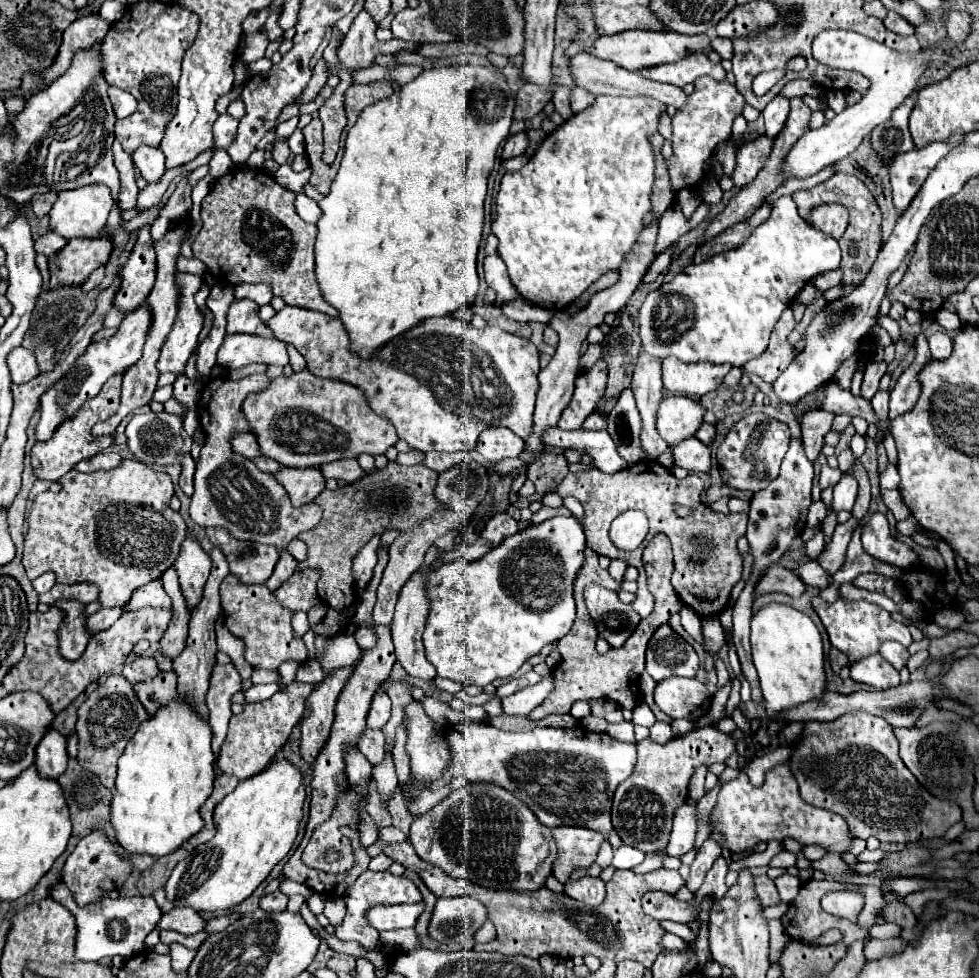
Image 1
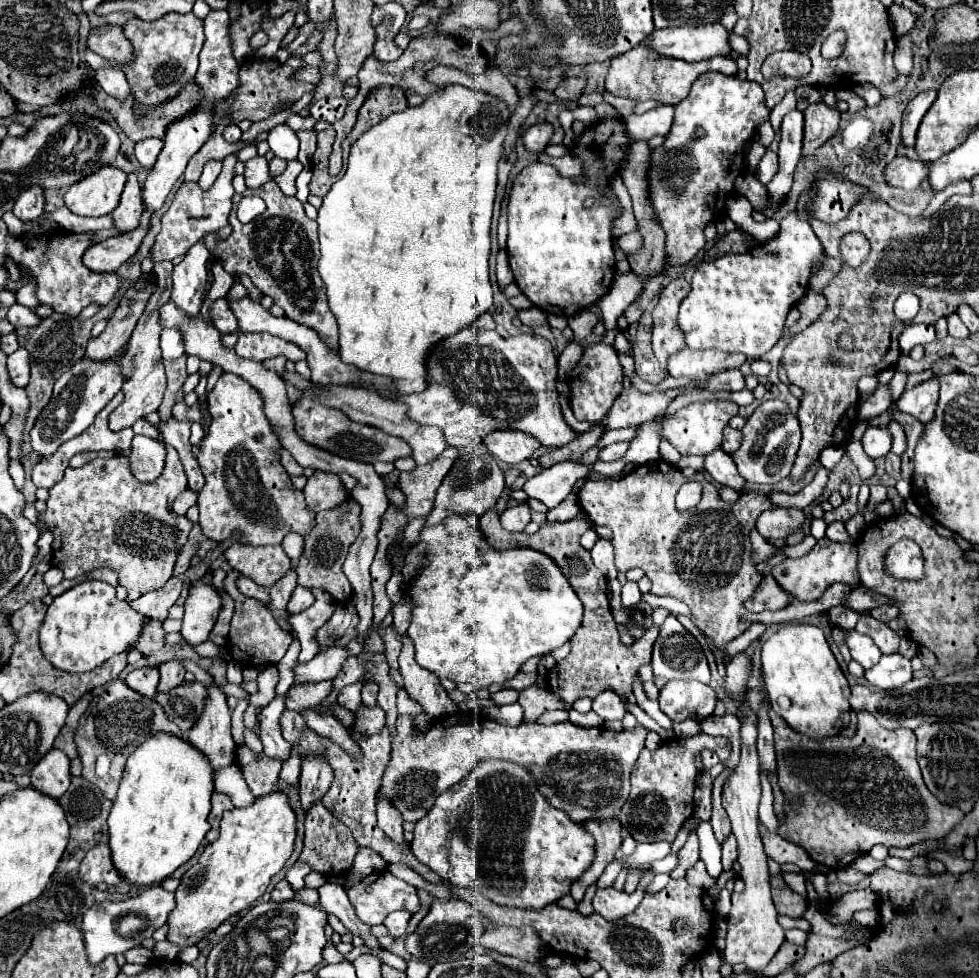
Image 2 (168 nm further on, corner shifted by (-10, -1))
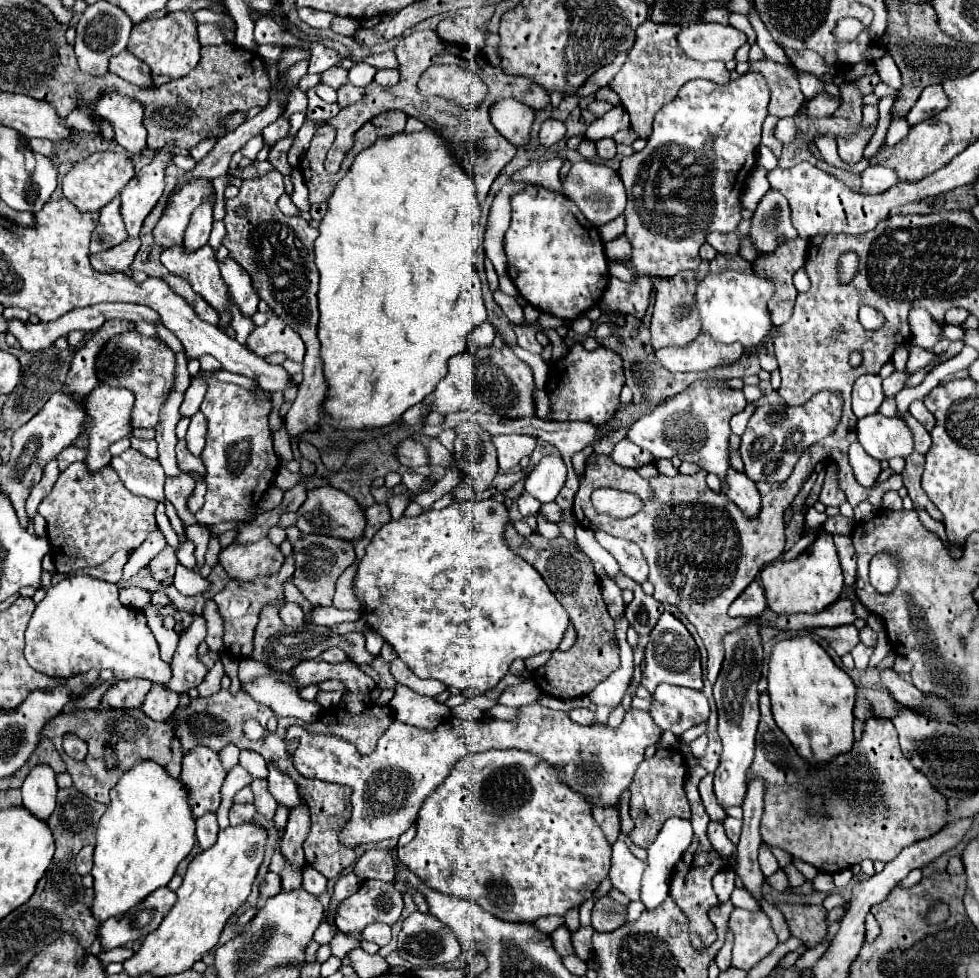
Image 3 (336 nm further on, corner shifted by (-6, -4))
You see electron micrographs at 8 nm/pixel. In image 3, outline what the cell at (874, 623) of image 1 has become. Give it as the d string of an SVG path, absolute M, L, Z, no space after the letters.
M857 644L851 650L851 654L853 654L853 660L855 660L855 668L857 670L865 670L867 668L867 662L869 662L869 658L873 654L873 648L867 648L865 644Z

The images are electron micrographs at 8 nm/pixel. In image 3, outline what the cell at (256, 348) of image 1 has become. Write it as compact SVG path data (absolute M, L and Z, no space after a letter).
M271 314L263 326L259 326L249 334L247 344L249 350L255 352L257 356L283 352L287 358L295 362L303 362L303 354L305 354L305 344L301 336L289 324L285 324L283 318L275 314Z

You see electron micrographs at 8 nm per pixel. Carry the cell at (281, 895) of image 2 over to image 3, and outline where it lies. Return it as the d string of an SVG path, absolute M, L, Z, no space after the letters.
M267 872L267 874L265 874L265 880L261 882L259 896L261 896L263 900L267 900L267 898L271 898L271 896L279 894L279 892L281 892L281 878L279 878L279 874Z

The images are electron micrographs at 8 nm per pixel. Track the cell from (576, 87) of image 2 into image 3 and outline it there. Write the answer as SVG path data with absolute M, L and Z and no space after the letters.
M627 52L617 54L617 58L609 66L603 66L601 70L597 70L589 78L589 82L585 82L585 86L581 86L581 90L577 90L575 96L589 96L589 94L595 94L599 88L607 86L615 78L615 74L621 70L621 66L625 64L625 60L627 60Z

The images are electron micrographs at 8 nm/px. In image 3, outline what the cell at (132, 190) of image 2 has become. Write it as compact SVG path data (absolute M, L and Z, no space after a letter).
M117 196L117 198L113 198L113 202L109 202L107 206L103 206L99 210L99 224L95 226L95 230L91 234L89 252L97 254L101 250L113 248L125 238L127 238L127 234L125 234L125 224L121 222L119 196Z

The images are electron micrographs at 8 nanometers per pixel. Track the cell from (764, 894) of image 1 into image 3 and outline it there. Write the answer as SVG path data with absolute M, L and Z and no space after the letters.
M777 904L777 908L785 914L791 934L807 948L815 948L825 942L827 936L827 910L823 906L791 906Z

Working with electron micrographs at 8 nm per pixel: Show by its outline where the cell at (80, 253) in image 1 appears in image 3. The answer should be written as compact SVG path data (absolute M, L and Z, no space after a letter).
M127 238L125 242L121 242L119 246L115 248L109 248L105 252L99 252L99 254L93 254L91 256L91 264L97 268L97 270L115 270L115 272L123 272L123 270L129 270L137 250L139 250L141 242L139 238Z

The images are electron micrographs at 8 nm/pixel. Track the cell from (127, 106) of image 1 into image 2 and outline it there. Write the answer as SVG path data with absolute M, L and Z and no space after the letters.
M101 69L101 71L97 71L97 81L99 81L101 89L107 95L113 95L119 101L125 101L125 99L131 97L129 83L127 83L123 71L119 71L119 69Z

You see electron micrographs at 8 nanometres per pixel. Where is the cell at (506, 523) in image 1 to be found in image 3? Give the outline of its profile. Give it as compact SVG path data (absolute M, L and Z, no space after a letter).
M527 490L521 492L521 496L517 498L517 506L519 506L519 512L523 516L535 516L539 512L539 506L541 502L537 502L535 498L531 498L531 494Z

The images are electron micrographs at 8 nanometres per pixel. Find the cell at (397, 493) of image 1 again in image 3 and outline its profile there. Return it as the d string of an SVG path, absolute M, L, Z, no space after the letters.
M289 526L285 532L287 532L287 540L293 544L293 554L295 554L295 560L297 560L295 562L293 584L313 604L313 608L331 606L337 578L355 562L353 544L351 542L341 542L341 540L329 538L329 536L301 534L295 526Z

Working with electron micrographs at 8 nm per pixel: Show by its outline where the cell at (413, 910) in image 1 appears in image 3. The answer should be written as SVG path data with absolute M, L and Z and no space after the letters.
M369 924L363 928L361 938L367 942L375 942L379 946L385 946L391 940L391 928L385 924Z

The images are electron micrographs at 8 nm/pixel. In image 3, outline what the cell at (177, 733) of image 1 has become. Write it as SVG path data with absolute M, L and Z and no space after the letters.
M139 762L133 770L129 770L111 790L111 804L97 826L97 842L93 852L93 902L89 906L91 916L97 924L107 918L123 918L133 906L147 898L153 890L167 886L175 874L179 862L191 852L195 844L195 820L191 816L191 806L187 798L187 790L181 786L177 778L171 778L163 766L155 762Z

